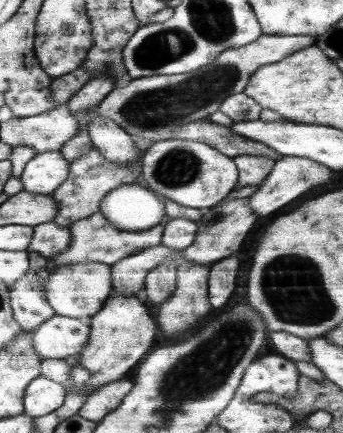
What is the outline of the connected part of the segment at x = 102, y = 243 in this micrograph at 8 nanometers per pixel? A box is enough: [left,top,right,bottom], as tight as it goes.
[37,211,172,297]

